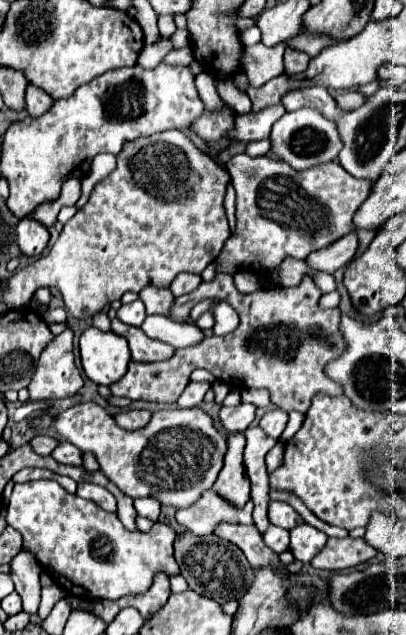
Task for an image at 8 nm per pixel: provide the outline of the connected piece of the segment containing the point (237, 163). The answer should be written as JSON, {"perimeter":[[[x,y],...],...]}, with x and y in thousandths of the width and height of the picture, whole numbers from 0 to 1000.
{"perimeter":[[[581,243],[557,258],[557,268],[581,299],[581,359],[571,372],[557,378],[537,406],[527,409],[532,428],[552,428],[552,431],[581,431],[591,425],[626,428],[626,431],[665,431],[680,428],[695,409],[709,403],[729,409],[749,409],[764,397],[813,387],[833,375],[877,362],[867,340],[906,312],[916,296],[911,283],[882,283],[852,274],[852,268],[833,261],[833,255],[783,258],[739,271],[709,261],[704,255],[670,252],[660,246],[616,249],[606,243]]]}

